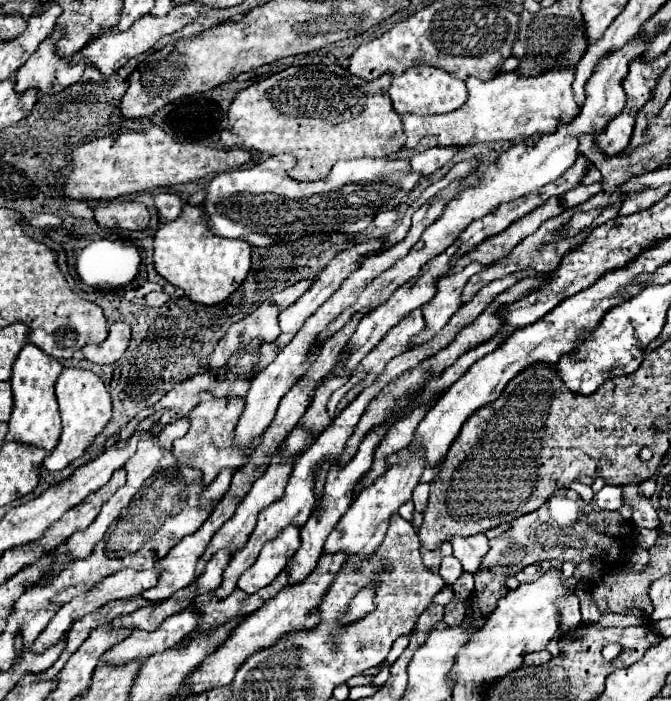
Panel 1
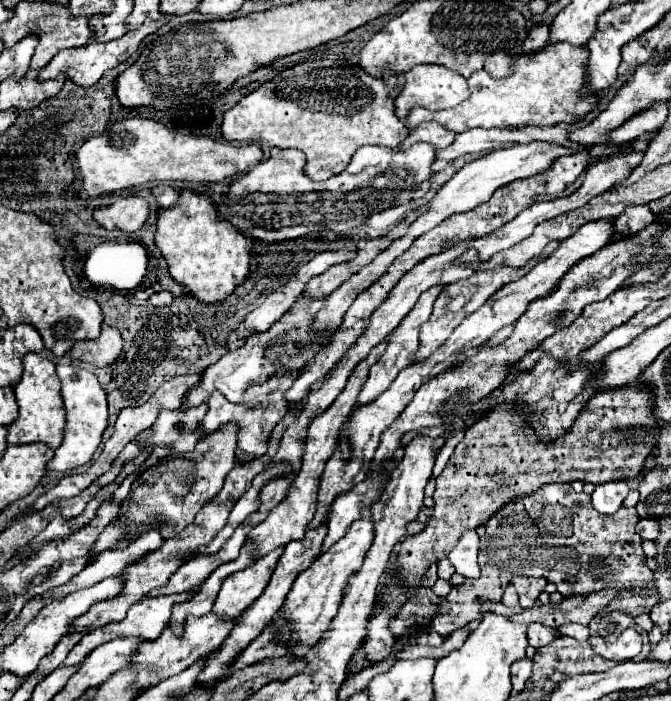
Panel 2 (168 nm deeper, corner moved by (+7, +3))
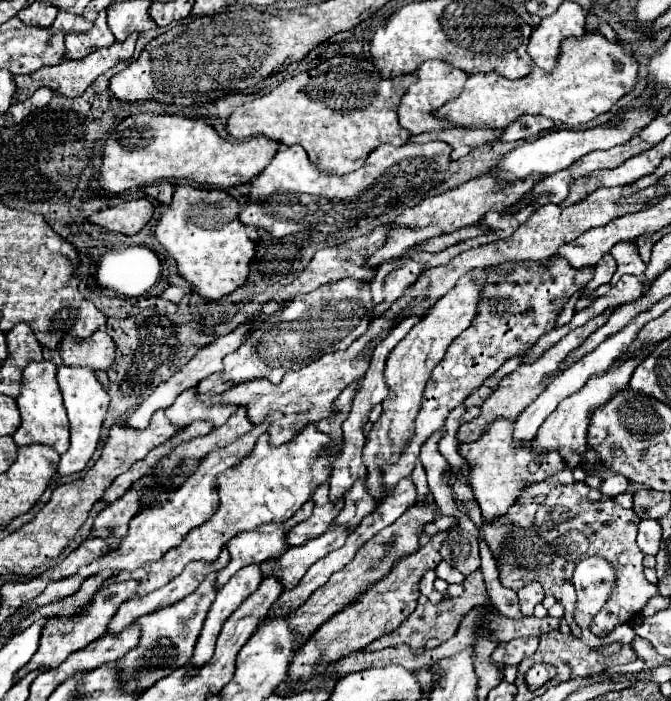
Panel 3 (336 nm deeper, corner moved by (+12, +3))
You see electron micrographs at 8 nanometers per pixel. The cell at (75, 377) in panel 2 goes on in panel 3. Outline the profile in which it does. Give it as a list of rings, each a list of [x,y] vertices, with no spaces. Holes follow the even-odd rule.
[[[60,366],[56,376],[58,376],[60,392],[64,398],[64,408],[66,408],[68,418],[70,418],[70,450],[66,454],[62,454],[60,466],[58,466],[58,472],[62,476],[66,476],[66,474],[82,472],[86,468],[86,464],[90,462],[90,458],[98,446],[100,428],[102,428],[104,418],[106,418],[110,396],[106,394],[102,384],[94,376],[94,370],[90,370],[90,368]]]

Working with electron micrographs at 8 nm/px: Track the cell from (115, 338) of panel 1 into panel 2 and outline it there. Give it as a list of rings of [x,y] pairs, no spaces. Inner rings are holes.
[[[105,324],[101,328],[99,338],[77,342],[77,346],[73,346],[71,354],[73,354],[73,358],[93,364],[93,366],[109,366],[117,360],[117,356],[121,354],[121,348],[123,348],[121,332],[117,328]]]

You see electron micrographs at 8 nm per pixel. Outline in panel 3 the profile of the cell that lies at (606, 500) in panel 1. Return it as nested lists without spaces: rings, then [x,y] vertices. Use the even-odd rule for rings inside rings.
[[[614,474],[614,476],[610,476],[610,478],[606,478],[606,480],[602,482],[600,492],[604,492],[604,496],[608,496],[608,498],[616,498],[618,494],[626,492],[628,484],[630,484],[628,478],[624,478],[622,474]]]

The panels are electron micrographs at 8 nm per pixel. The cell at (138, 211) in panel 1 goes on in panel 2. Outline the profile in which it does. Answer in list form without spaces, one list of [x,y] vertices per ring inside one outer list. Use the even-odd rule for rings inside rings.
[[[129,196],[129,198],[119,198],[111,206],[97,208],[93,212],[93,218],[107,230],[123,230],[123,232],[133,232],[139,230],[149,216],[149,204],[145,198],[139,196]]]

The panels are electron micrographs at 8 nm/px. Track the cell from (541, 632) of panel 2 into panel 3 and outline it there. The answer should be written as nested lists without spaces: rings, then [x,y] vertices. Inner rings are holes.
[[[520,638],[512,640],[506,644],[506,654],[504,654],[504,666],[518,666],[524,658],[532,656],[538,648],[538,638]]]

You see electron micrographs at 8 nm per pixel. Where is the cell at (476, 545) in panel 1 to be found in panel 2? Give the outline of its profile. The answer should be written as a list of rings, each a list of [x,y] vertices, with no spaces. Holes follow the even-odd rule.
[[[465,532],[457,542],[457,546],[447,554],[447,560],[455,566],[457,574],[465,578],[479,578],[477,550],[479,550],[477,532]]]

